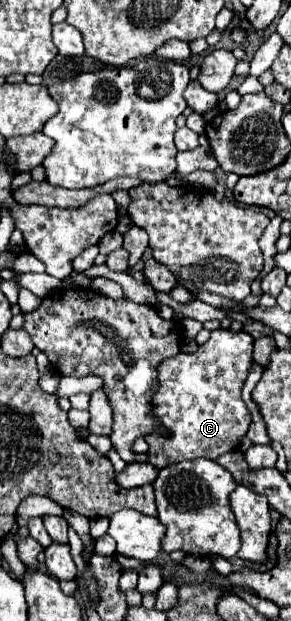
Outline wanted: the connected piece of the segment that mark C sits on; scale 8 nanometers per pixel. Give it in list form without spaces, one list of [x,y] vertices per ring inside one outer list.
[[[216,329],[212,337],[198,347],[196,353],[178,353],[176,357],[164,359],[158,365],[158,389],[152,401],[152,413],[158,417],[164,433],[148,435],[148,463],[156,469],[164,469],[168,465],[186,461],[186,459],[218,459],[222,453],[234,451],[240,437],[246,435],[250,427],[250,413],[240,397],[242,385],[248,377],[252,365],[252,345],[254,339],[248,333],[234,333],[230,329]]]

